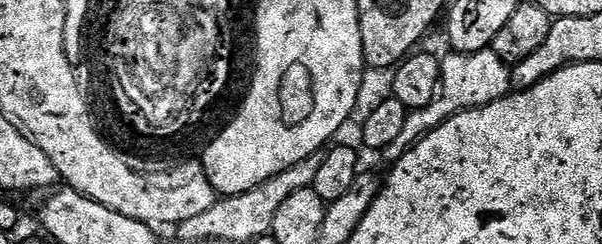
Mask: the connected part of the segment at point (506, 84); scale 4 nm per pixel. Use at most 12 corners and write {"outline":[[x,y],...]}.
{"outline":[[493,48],[447,52],[428,107],[406,114],[380,157],[401,159],[449,117],[512,92]]}

